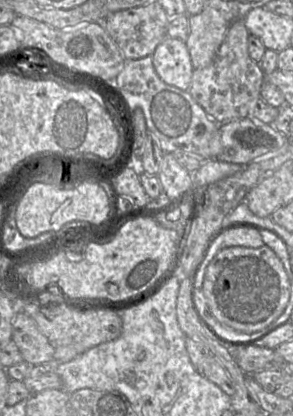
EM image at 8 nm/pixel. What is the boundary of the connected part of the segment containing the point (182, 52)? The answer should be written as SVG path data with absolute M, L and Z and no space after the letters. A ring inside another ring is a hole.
M166 37L151 57L162 81L183 91L189 90L194 67L185 41Z

